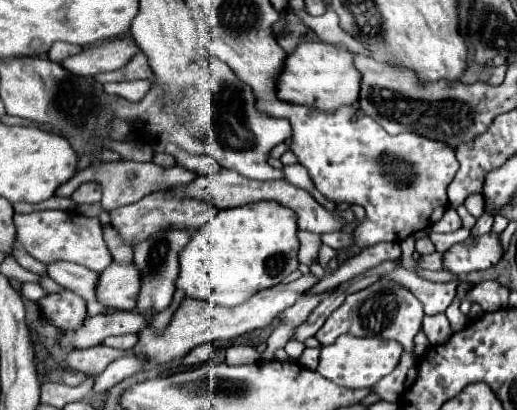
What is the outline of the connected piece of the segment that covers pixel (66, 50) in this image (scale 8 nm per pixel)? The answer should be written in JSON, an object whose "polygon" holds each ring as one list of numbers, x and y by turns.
{"polygon":[[54,43,52,45,52,49,48,51,48,57,50,57,50,61,60,61,60,59,66,59,68,55,76,55,76,53,80,53,82,51,82,47,80,45,72,45,72,43]]}

